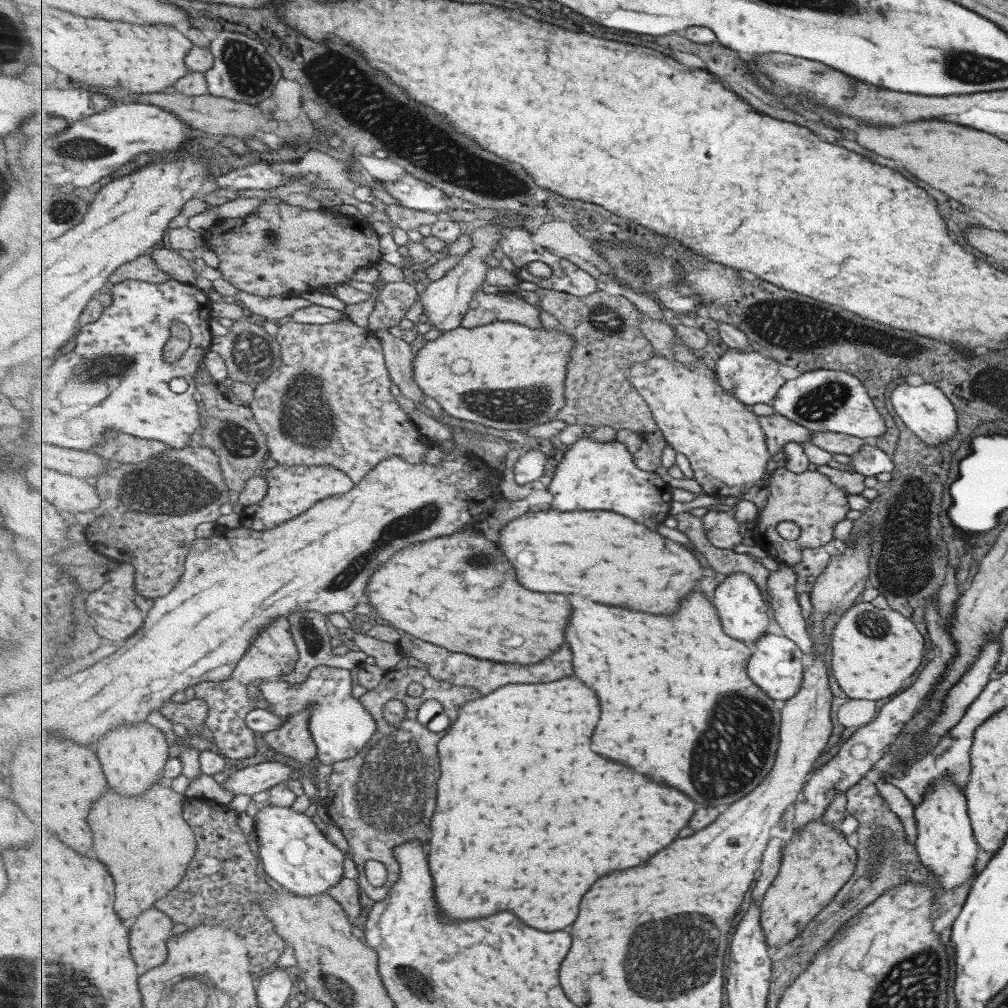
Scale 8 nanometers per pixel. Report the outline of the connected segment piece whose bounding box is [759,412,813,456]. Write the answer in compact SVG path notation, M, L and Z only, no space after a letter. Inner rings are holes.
M777 412L771 416L761 416L759 422L766 434L772 456L777 456L790 442L802 443L809 440L810 435L813 434L807 428Z

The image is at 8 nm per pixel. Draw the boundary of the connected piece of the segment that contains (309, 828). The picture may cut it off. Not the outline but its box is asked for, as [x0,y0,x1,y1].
[253,805,347,897]

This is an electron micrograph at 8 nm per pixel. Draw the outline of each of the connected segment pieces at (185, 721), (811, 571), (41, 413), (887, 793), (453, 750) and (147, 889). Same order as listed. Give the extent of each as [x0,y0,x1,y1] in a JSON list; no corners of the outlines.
[[157,698,210,736],[792,539,845,598],[7,280,212,468],[872,778,916,846],[429,678,695,932],[91,779,198,920]]

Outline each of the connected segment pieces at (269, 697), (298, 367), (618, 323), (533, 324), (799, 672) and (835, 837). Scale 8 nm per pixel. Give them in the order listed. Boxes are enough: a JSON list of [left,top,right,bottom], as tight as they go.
[[258,665,378,765],[249,318,427,484],[536,287,660,438],[462,288,543,328],[748,633,805,704],[761,818,855,949]]

